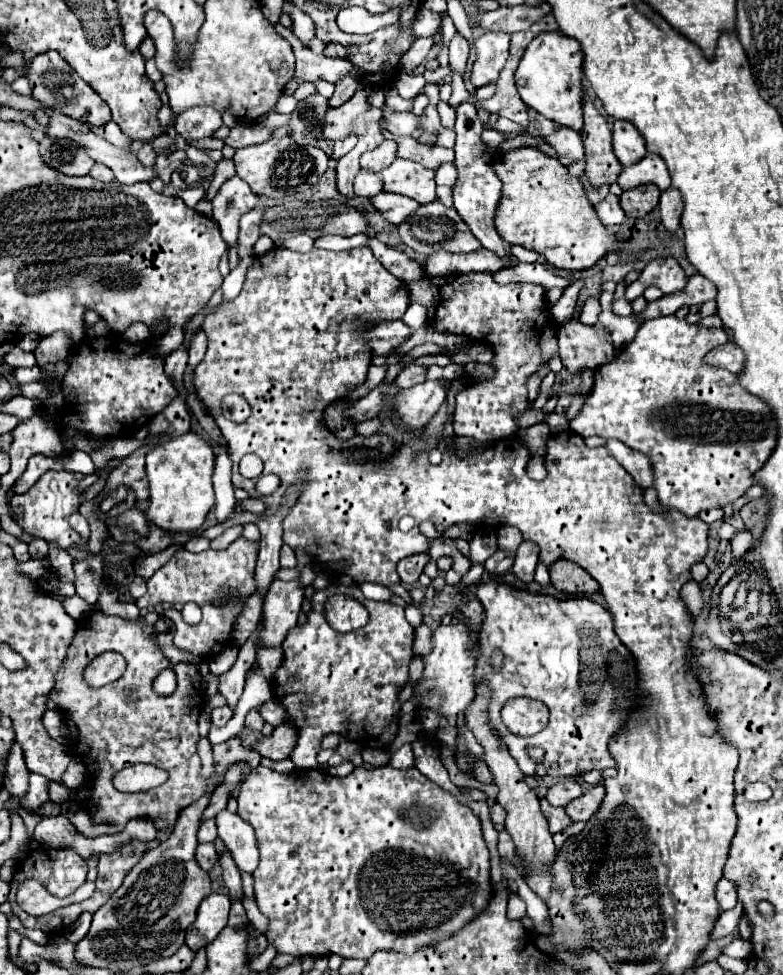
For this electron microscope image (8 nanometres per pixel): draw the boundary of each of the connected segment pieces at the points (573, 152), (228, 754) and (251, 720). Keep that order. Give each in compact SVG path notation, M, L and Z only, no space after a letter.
M558 126L550 136L542 136L546 140L546 144L550 144L558 158L566 160L566 162L578 162L584 158L582 152L582 140L580 134L576 130L570 130L566 126Z
M232 738L224 744L214 744L212 756L214 756L214 772L212 772L210 780L220 778L224 774L224 770L234 762L248 762L248 764L252 764L252 768L258 766L258 762L260 762L260 754L244 750L240 740L236 740L236 738Z
M256 708L248 712L248 716L245 718L245 726L250 728L250 730L262 730L264 720L260 718L260 712Z

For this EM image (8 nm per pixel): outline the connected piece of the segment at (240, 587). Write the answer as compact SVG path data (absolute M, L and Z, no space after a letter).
M238 538L236 542L232 542L226 550L204 550L200 554L194 554L194 552L188 552L188 550L178 550L160 570L154 572L154 576L146 582L148 584L148 592L136 600L136 606L142 610L142 608L148 608L148 604L152 606L174 606L174 608L180 608L180 604L186 604L186 602L196 602L200 608L202 608L202 620L200 624L196 626L184 626L184 630L174 630L174 646L182 652L190 652L190 654L196 654L204 660L210 660L214 658L216 654L220 654L232 640L230 640L230 634L232 634L232 626L234 622L238 620L244 604L246 604L246 598L250 594L256 592L256 584L254 584L254 568L256 568L256 556L258 556L258 544L252 544L244 538Z

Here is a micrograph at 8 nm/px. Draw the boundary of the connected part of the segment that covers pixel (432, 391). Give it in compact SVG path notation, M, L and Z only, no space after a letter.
M426 380L396 396L396 418L410 430L422 430L446 400L446 384L442 380Z

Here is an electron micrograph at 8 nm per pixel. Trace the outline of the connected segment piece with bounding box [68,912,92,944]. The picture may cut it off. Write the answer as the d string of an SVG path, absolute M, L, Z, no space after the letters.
M84 912L79 918L78 922L74 923L68 932L68 940L70 942L80 942L80 938L86 936L88 928L90 928L90 920L92 920L92 914L90 912Z

